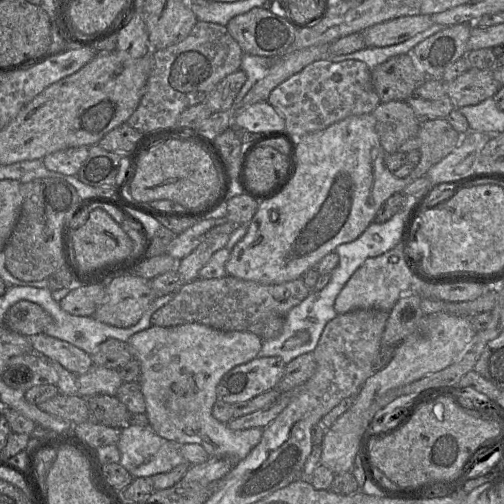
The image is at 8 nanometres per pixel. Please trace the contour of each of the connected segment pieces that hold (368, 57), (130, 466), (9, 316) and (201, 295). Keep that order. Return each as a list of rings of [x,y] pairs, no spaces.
[[[433,24],[427,30],[416,34],[412,38],[400,43],[386,47],[365,47],[361,50],[352,52],[350,54],[327,56],[326,60],[332,62],[340,62],[344,60],[359,60],[364,62],[371,70],[377,65],[382,64],[393,56],[410,53],[412,49],[421,41],[432,36],[433,34],[443,30],[445,25]]]
[[[129,425],[122,429],[117,447],[121,452],[120,464],[134,477],[149,477],[155,474],[171,471],[185,462],[181,454],[181,445],[156,434],[148,425],[141,427]]]
[[[21,300],[6,313],[4,324],[12,331],[26,337],[44,332],[52,323],[52,317],[38,304]]]
[[[229,275],[212,279],[196,278],[184,284],[171,301],[152,315],[151,324],[173,327],[200,323],[222,331],[248,331],[261,337],[269,317],[285,317],[309,293],[310,289],[302,278],[280,284],[261,284]]]

